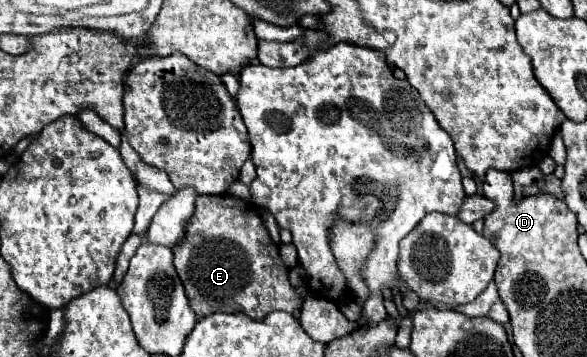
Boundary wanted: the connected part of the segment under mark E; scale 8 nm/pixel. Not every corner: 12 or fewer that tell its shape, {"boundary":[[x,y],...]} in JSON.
{"boundary":[[196,196],[172,250],[198,318],[294,314],[260,210]]}

